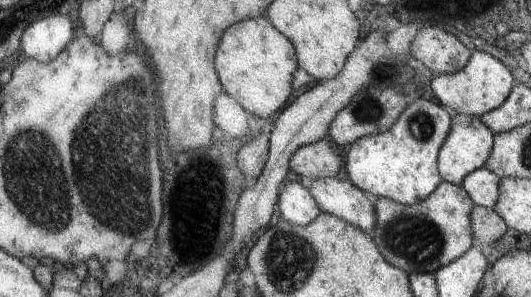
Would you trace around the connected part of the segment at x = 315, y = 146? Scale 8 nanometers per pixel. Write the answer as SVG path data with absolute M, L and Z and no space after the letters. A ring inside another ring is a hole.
M327 136L300 146L289 159L288 169L310 182L319 177L335 177L341 168L341 150Z

